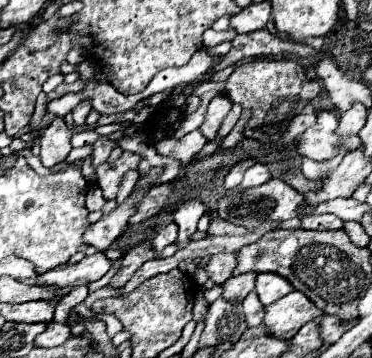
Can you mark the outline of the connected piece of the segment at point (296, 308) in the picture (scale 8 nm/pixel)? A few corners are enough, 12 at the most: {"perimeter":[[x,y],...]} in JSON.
{"perimeter":[[297,290],[267,306],[263,324],[291,340],[323,314]]}

